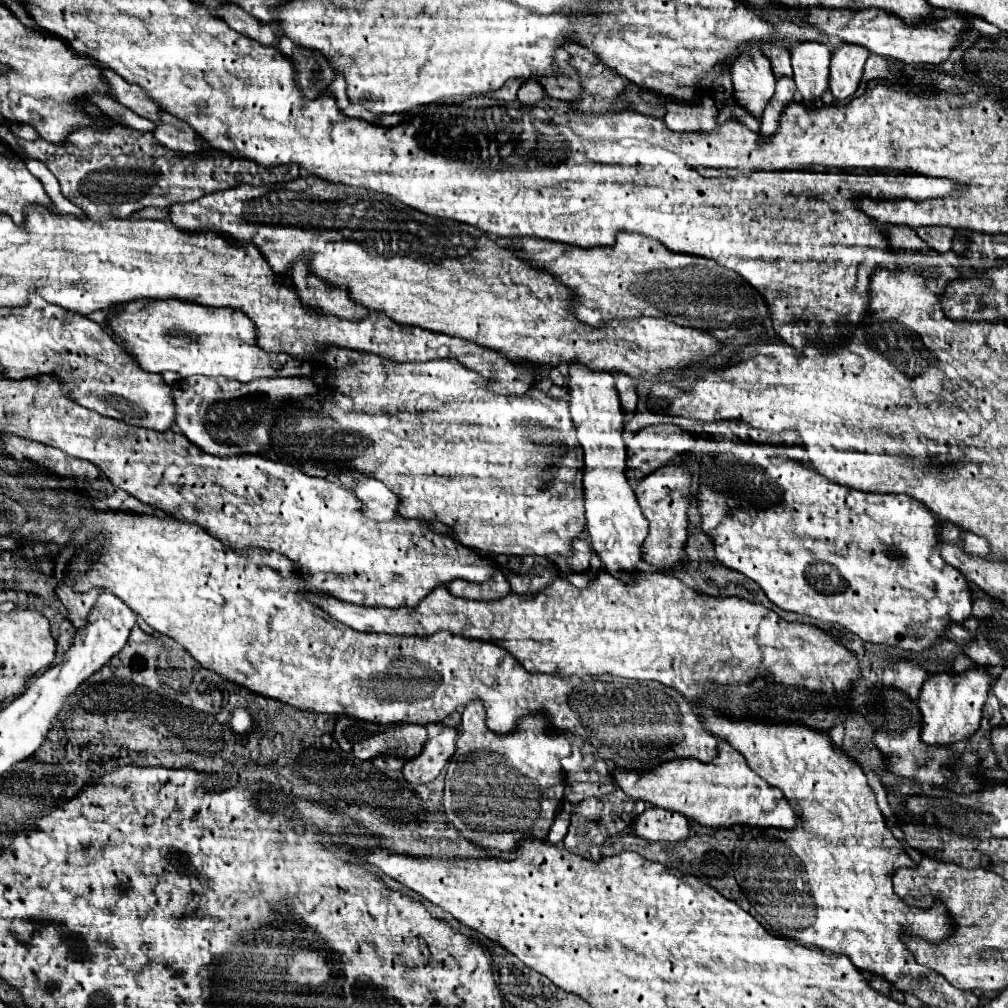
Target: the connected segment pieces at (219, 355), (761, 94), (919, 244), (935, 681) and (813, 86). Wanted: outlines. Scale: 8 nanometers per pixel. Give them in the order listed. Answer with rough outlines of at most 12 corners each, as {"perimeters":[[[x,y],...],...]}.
{"perimeters":[[[140,299],[110,321],[150,373],[286,377],[242,311]],[[758,47],[732,65],[734,97],[760,119],[774,95],[770,61]],[[888,225],[890,245],[932,251],[914,229]],[[982,667],[928,679],[922,743],[950,747],[980,725],[992,677]],[[804,41],[790,49],[806,107],[828,91],[830,49]]]}

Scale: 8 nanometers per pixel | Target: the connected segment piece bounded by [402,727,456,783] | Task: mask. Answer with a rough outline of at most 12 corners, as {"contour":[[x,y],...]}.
{"contour":[[444,727],[408,759],[408,783],[434,781],[454,755],[456,729]]}

